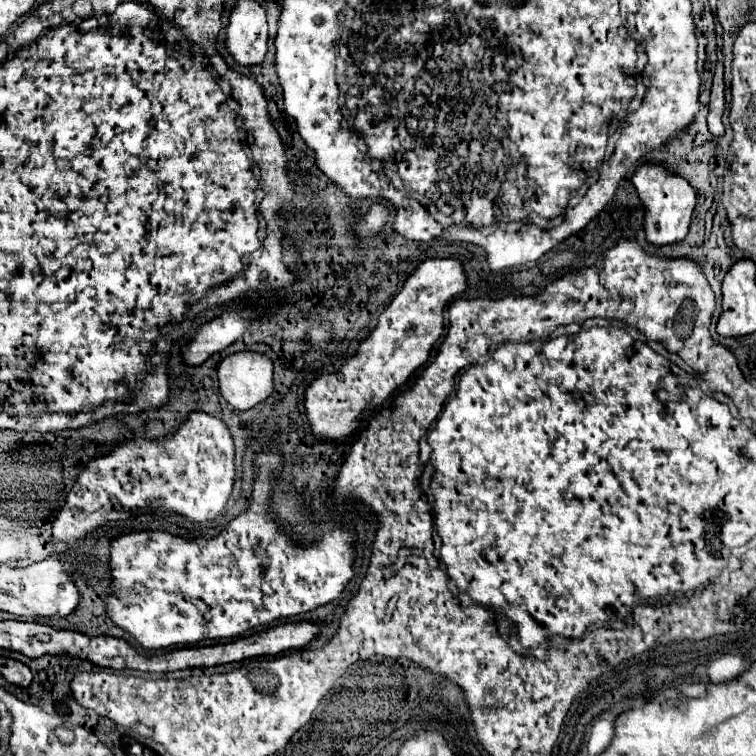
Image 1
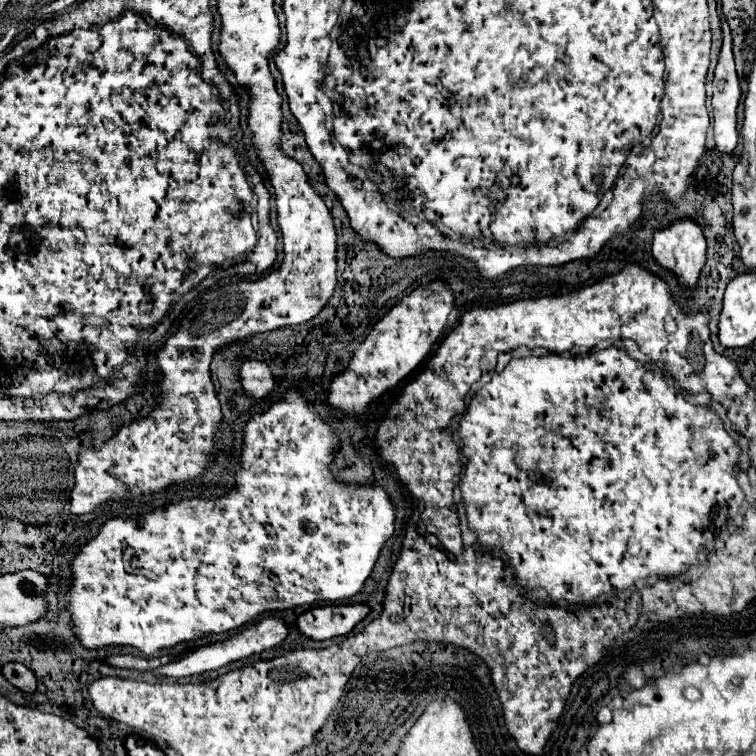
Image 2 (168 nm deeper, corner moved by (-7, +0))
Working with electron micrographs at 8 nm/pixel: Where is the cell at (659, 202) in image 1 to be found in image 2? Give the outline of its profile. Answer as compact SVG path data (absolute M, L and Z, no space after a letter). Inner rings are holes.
M691 217L675 219L671 225L667 225L663 229L657 229L653 233L653 257L655 257L655 261L661 267L671 269L679 277L683 287L693 289L695 283L697 283L697 277L701 273L701 267L705 265L705 237L703 237L703 229Z

